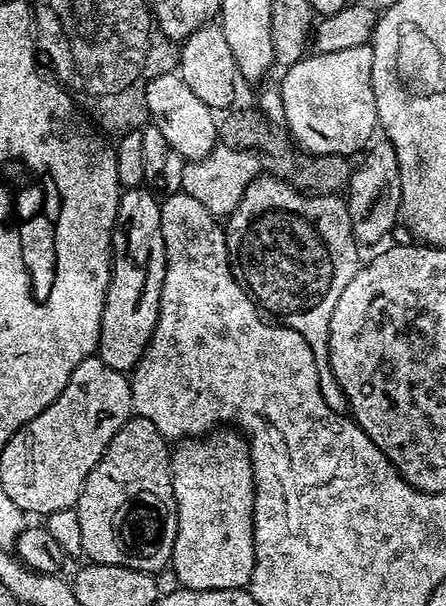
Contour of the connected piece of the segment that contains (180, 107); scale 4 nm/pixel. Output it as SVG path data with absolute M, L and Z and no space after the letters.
M173 71L154 77L146 86L145 98L151 123L162 130L166 142L170 142L170 146L174 146L185 161L200 160L211 154L218 144L218 120L212 117L215 116L213 109L191 92L190 86L182 82L179 74Z

